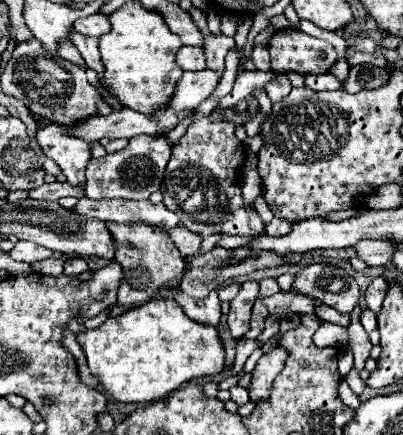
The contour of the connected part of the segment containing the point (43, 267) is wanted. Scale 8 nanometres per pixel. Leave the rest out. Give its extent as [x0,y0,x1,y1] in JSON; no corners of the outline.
[31,254,73,276]

